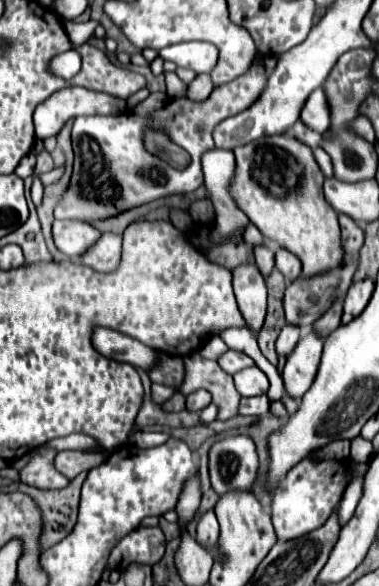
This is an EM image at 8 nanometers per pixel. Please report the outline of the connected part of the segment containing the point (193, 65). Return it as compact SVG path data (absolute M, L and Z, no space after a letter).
M179 43L159 51L159 57L173 61L177 67L191 69L195 73L209 73L217 63L217 47L211 43Z

